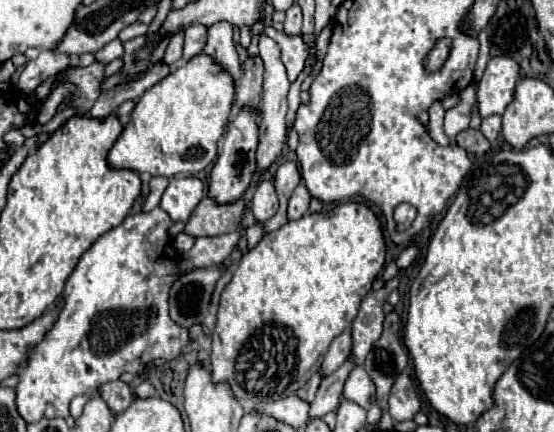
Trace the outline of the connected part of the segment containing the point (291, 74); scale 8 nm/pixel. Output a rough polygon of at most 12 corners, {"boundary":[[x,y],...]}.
{"boundary":[[266,26],[280,46],[288,80],[294,82],[308,58],[302,36],[288,38]]}

